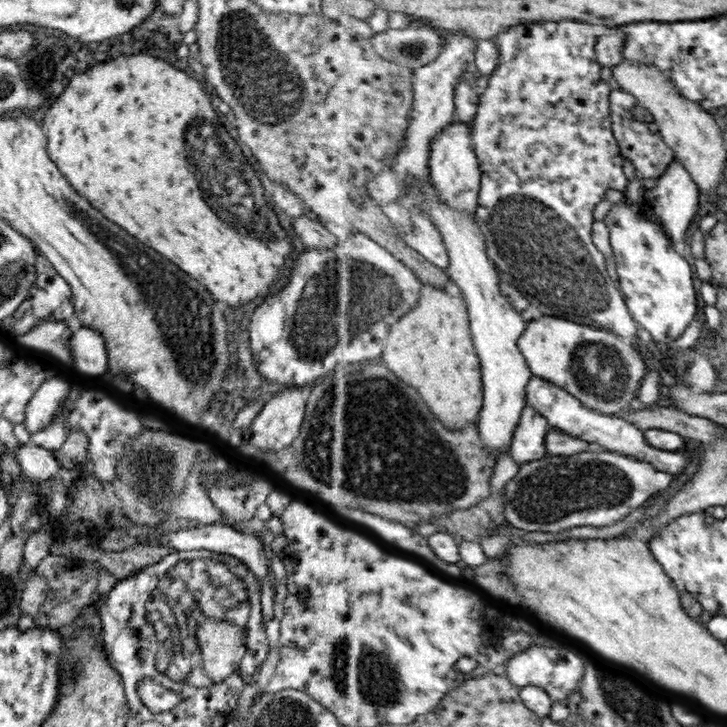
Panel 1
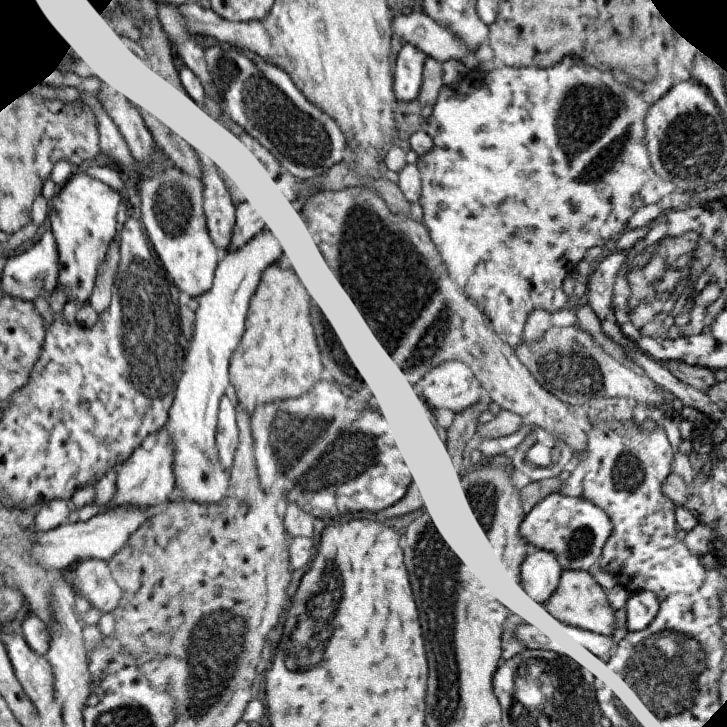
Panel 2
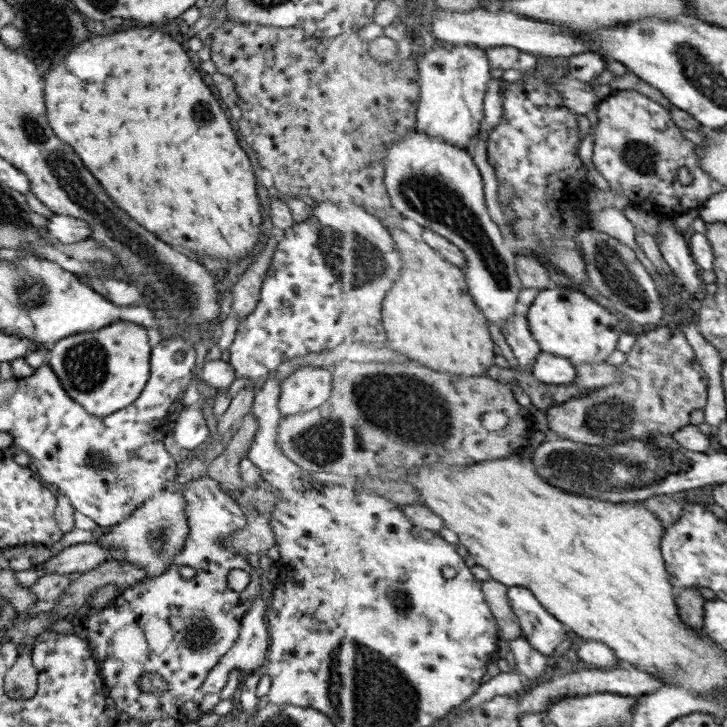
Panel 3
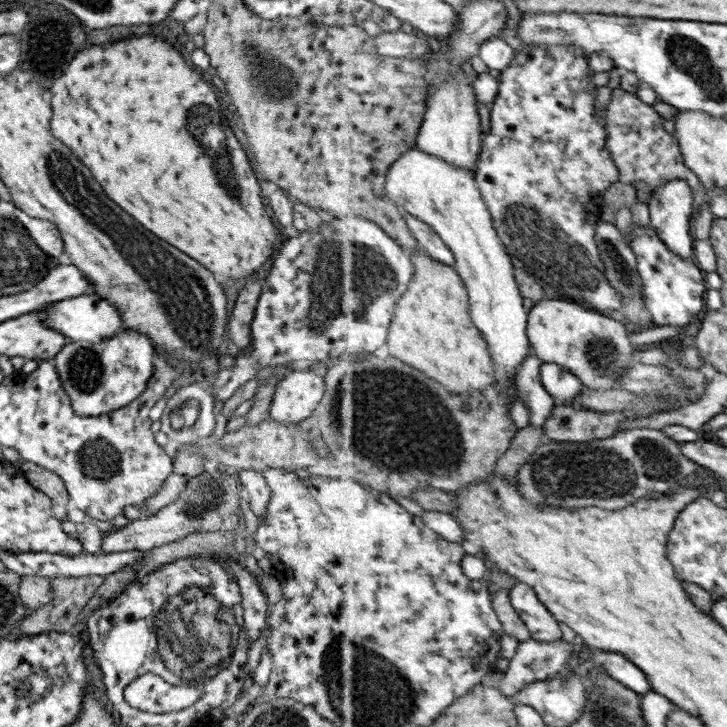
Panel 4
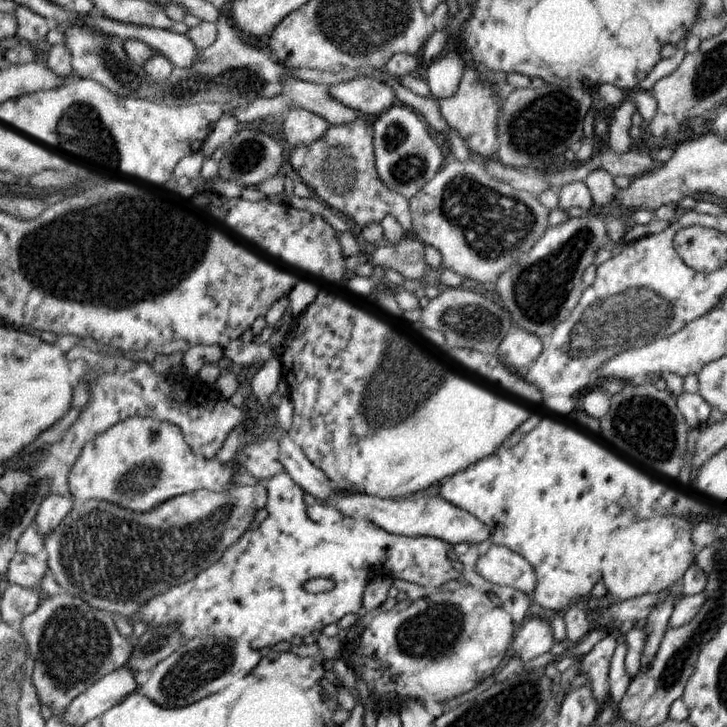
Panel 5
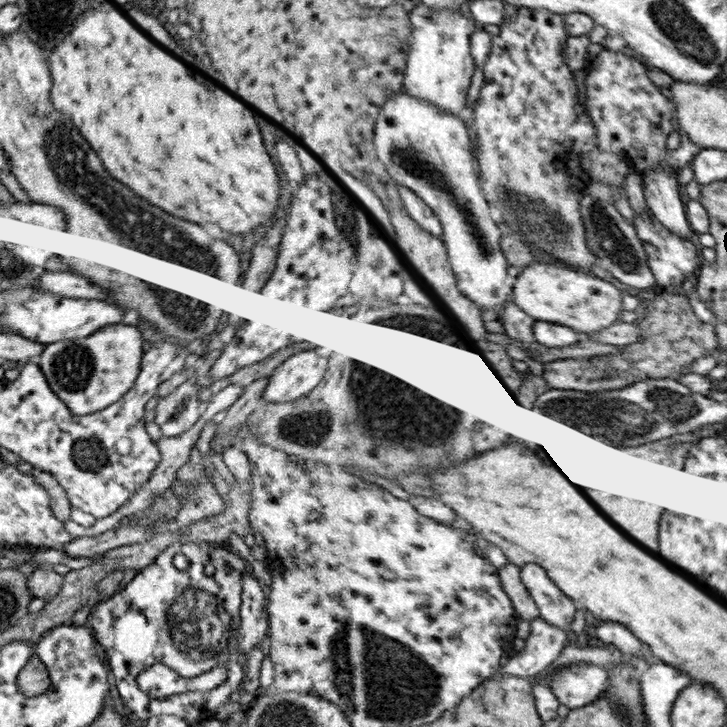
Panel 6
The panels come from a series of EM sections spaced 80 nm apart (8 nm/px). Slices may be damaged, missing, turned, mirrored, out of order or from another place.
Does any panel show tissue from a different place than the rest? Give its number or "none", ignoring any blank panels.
5

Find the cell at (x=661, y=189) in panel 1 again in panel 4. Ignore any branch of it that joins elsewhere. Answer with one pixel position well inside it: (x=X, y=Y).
(x=671, y=209)

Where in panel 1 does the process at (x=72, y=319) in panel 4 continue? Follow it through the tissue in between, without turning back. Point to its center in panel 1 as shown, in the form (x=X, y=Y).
(x=89, y=362)

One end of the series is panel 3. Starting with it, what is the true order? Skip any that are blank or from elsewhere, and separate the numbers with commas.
3, 6, 4, 2, 1

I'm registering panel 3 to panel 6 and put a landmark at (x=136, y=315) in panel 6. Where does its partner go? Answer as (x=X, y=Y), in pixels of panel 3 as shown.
(x=145, y=317)

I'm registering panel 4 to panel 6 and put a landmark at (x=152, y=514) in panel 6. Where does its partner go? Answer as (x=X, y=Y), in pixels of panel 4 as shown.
(x=160, y=524)

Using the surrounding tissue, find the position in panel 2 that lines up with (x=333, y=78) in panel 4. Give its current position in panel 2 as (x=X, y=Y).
(x=172, y=606)

